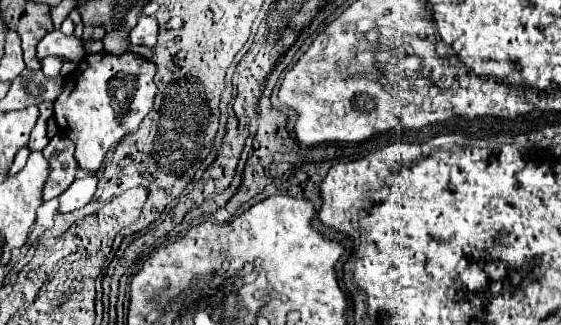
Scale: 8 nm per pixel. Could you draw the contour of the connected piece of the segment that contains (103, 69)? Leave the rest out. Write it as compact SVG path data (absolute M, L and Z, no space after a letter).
M131 51L123 55L87 55L65 79L63 93L55 101L55 121L59 133L75 143L79 171L97 173L107 153L127 135L135 133L143 117L153 109L157 85L153 81L157 65Z

